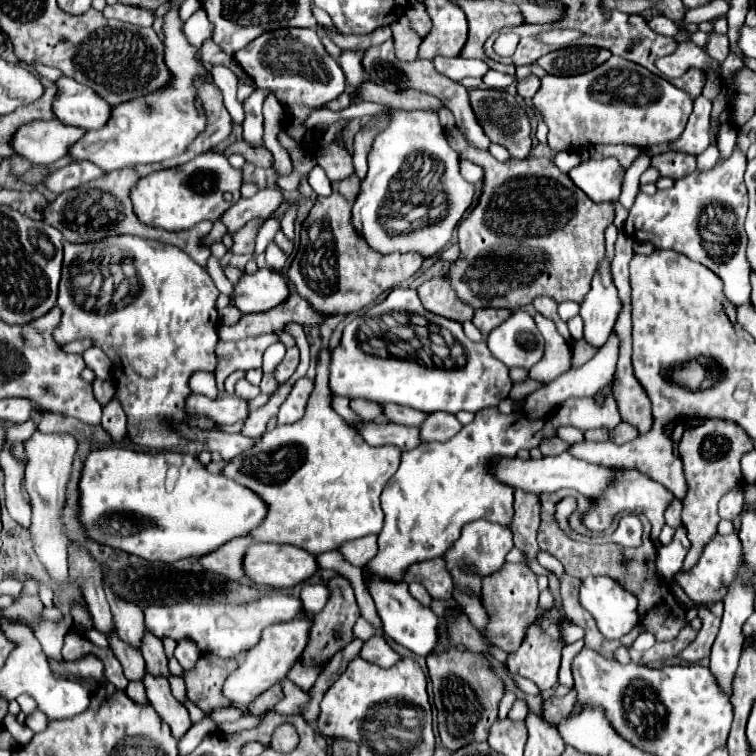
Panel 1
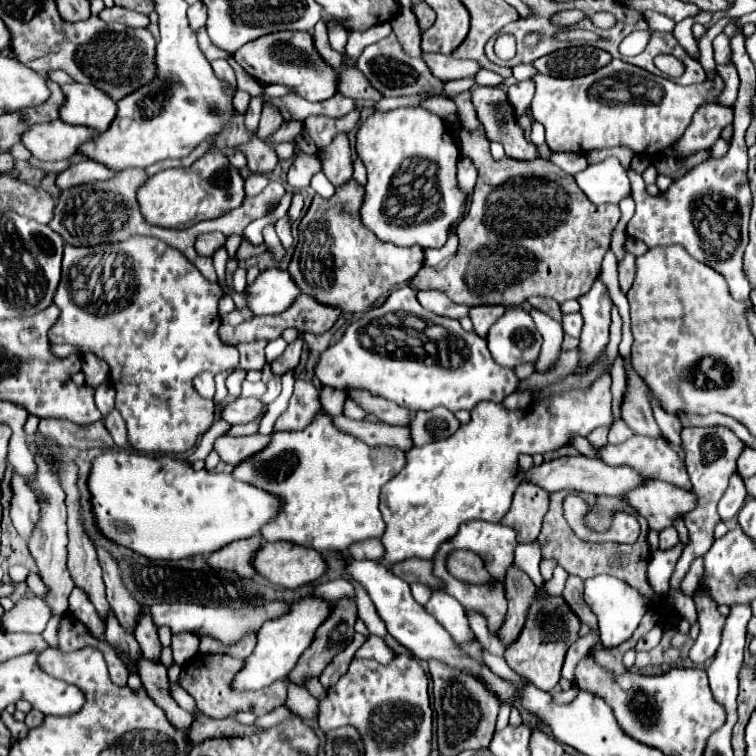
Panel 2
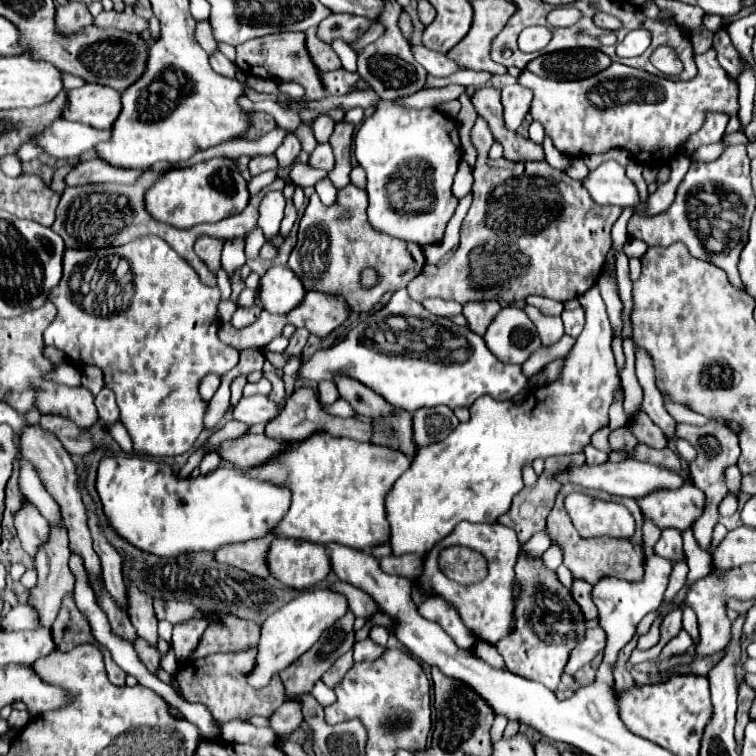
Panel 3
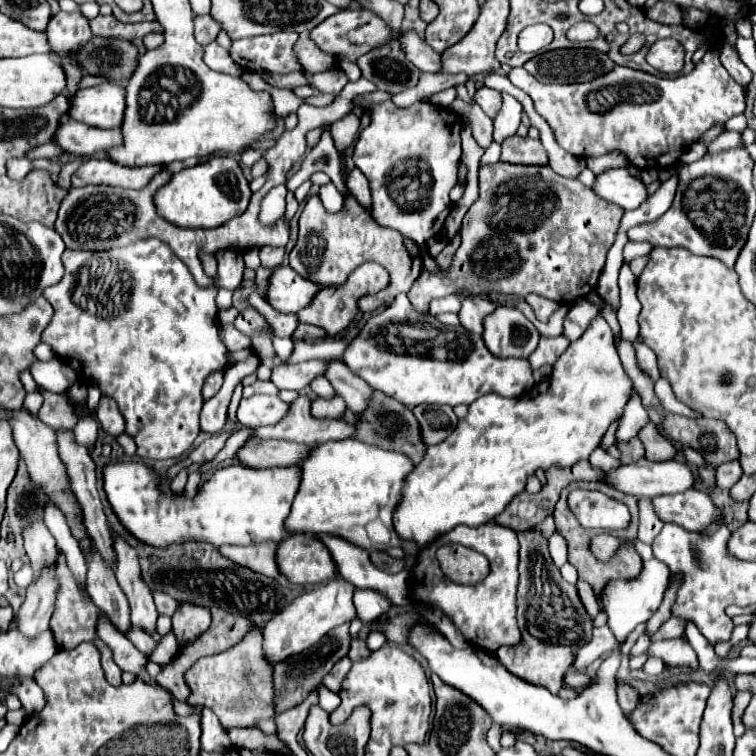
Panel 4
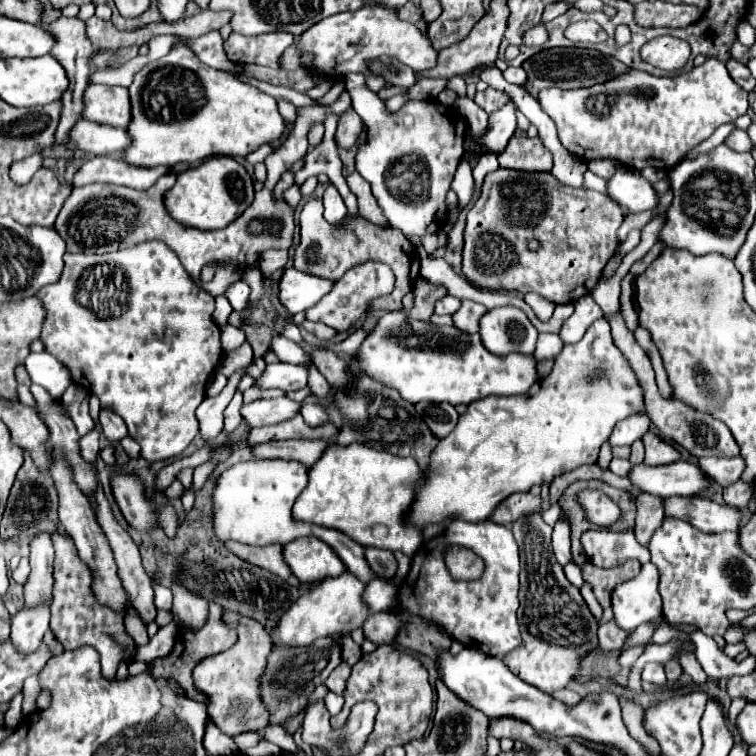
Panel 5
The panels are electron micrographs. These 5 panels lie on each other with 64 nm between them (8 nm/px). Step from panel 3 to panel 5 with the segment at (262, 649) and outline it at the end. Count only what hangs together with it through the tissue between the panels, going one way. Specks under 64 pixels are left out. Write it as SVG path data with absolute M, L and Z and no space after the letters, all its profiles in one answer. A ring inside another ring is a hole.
M344 572L336 578L324 578L312 592L300 596L290 610L282 616L280 624L272 630L272 642L276 646L308 646L316 638L330 634L350 634L356 628L362 628L370 618L370 608L362 600L366 582L358 580L352 572Z

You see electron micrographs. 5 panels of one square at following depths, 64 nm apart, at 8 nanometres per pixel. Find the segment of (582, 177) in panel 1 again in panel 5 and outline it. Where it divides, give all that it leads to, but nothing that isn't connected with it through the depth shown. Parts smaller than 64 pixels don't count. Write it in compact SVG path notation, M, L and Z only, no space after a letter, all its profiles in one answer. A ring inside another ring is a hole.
M620 166L608 180L608 194L628 212L646 212L658 208L658 194L652 184L634 168Z

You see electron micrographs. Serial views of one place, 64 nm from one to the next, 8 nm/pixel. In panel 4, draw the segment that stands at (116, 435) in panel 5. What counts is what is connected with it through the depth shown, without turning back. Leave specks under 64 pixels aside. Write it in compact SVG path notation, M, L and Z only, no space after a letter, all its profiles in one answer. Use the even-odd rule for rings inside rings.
M100 398L100 408L96 412L96 420L100 422L102 430L106 434L110 434L112 438L118 438L120 434L124 434L124 418L122 418L118 406L114 406L112 398Z

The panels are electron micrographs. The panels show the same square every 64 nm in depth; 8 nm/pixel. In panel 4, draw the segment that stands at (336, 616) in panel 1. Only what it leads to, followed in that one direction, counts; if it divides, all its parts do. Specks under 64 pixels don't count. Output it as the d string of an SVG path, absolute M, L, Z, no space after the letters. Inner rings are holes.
M338 626L334 628L326 638L322 638L322 642L314 644L312 648L308 648L306 652L292 656L286 662L278 662L274 664L274 672L272 672L272 684L274 684L274 710L276 714L298 706L320 682L322 678L332 670L332 666L346 656L350 646L350 634L348 634L348 626Z

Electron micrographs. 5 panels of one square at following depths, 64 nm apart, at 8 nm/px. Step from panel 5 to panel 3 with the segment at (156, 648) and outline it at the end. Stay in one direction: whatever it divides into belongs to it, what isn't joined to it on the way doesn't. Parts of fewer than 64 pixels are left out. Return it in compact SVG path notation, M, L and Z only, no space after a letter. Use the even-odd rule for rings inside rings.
M170 646L170 650L168 650L164 656L160 656L160 666L162 666L166 672L176 674L176 670L178 670L178 660L176 660L176 656L174 656L172 646Z

